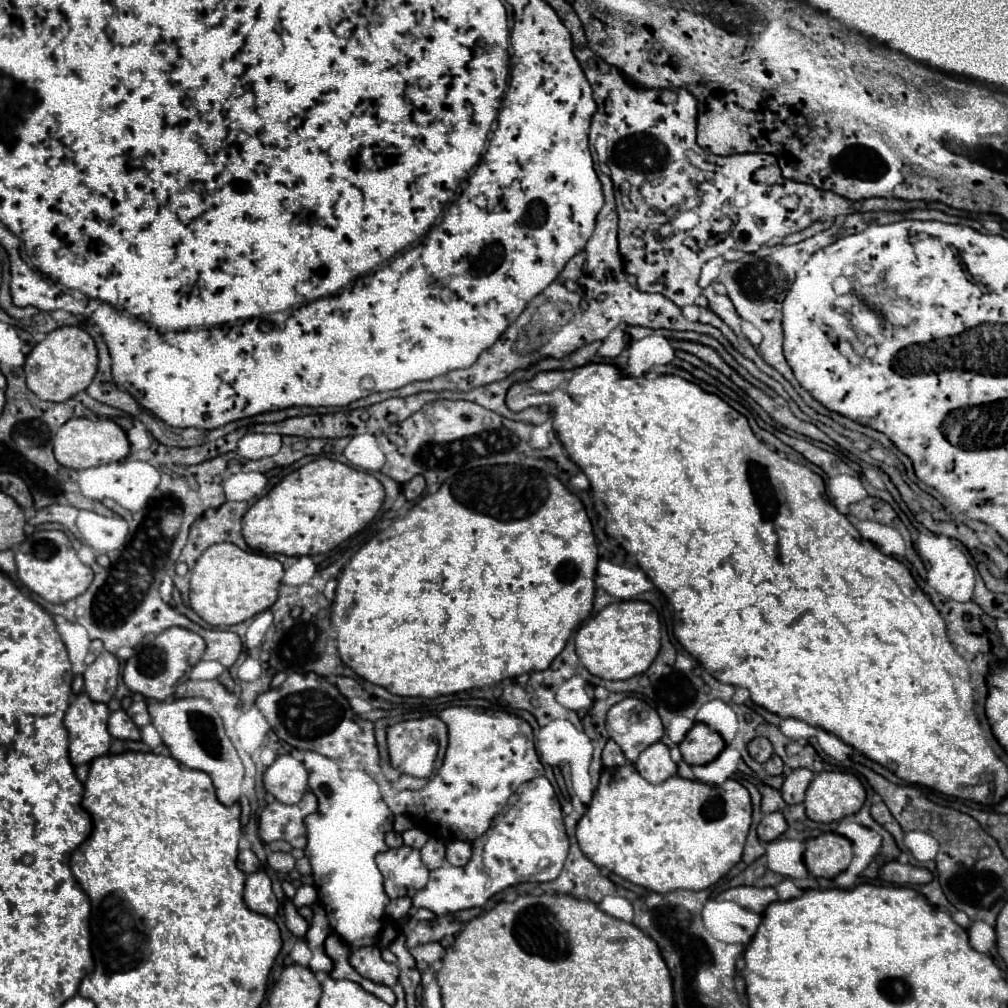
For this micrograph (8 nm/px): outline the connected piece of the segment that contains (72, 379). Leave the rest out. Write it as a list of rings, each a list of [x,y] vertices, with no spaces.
[[[63,326],[47,334],[45,340],[41,340],[27,356],[27,362],[23,366],[27,376],[27,388],[35,392],[41,400],[51,402],[65,402],[77,392],[83,392],[95,372],[97,372],[97,348],[93,338],[79,326]]]

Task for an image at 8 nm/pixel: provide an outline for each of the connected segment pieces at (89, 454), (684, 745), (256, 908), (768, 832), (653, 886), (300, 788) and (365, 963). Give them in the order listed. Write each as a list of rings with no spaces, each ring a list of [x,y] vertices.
[[[71,418],[67,420],[53,438],[55,460],[73,470],[85,470],[99,464],[109,464],[127,458],[129,440],[127,434],[111,420],[89,420],[89,418]]]
[[[695,722],[695,726],[687,732],[685,740],[679,744],[683,760],[691,766],[713,762],[723,748],[725,742],[721,740],[721,736],[701,722]]]
[[[261,870],[247,876],[243,900],[253,912],[259,912],[259,914],[269,916],[269,918],[273,918],[277,914],[277,908],[279,908],[279,902],[271,890],[271,880]]]
[[[773,812],[773,814],[765,814],[763,820],[757,826],[757,836],[761,842],[771,842],[775,838],[779,838],[785,832],[787,824],[781,812]]]
[[[633,764],[621,768],[605,768],[599,786],[587,812],[577,822],[577,842],[581,852],[599,868],[607,868],[617,876],[643,886],[647,890],[665,894],[671,890],[705,890],[741,860],[743,844],[751,826],[751,798],[749,792],[735,780],[721,786],[671,776],[663,784],[649,784],[639,776]]]
[[[283,754],[265,770],[263,784],[281,804],[297,804],[307,792],[307,770],[291,754]]]
[[[377,946],[353,950],[349,962],[363,978],[373,980],[375,984],[393,988],[399,982],[399,968],[395,964],[385,962],[381,958],[381,950]]]

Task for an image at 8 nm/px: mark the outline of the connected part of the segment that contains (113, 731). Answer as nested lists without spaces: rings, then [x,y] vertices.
[[[117,710],[109,718],[109,734],[117,740],[141,740],[139,728],[133,724],[133,720],[125,714],[125,710]]]

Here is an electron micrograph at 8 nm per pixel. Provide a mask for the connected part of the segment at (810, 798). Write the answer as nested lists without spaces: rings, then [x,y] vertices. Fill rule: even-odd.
[[[821,772],[805,792],[805,812],[813,822],[833,822],[855,814],[865,802],[865,788],[849,772]]]

